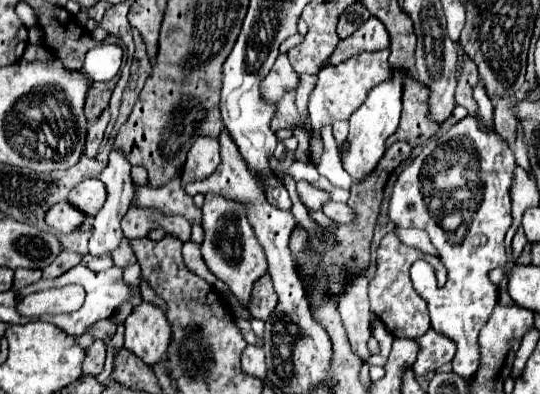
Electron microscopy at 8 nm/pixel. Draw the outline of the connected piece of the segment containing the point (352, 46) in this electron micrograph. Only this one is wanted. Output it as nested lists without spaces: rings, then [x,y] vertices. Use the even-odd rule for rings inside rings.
[[[371,17],[353,35],[339,41],[333,55],[325,61],[325,65],[327,67],[339,65],[341,61],[355,57],[363,51],[379,51],[379,49],[387,49],[387,47],[389,47],[389,35],[387,35],[385,25],[379,23],[377,17]]]

